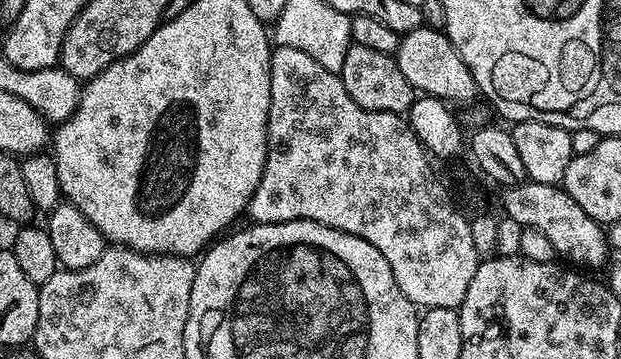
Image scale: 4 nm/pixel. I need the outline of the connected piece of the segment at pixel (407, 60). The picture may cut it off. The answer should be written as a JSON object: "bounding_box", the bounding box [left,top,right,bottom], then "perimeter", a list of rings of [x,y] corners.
{"bounding_box":[395,25,478,105],"perimeter":[[[424,25],[419,29],[411,29],[401,36],[395,58],[403,77],[411,81],[414,92],[444,99],[450,105],[469,103],[473,98],[478,98],[475,77],[471,77],[467,65],[463,65],[463,57],[459,57],[455,45],[451,45],[444,31]]]}

